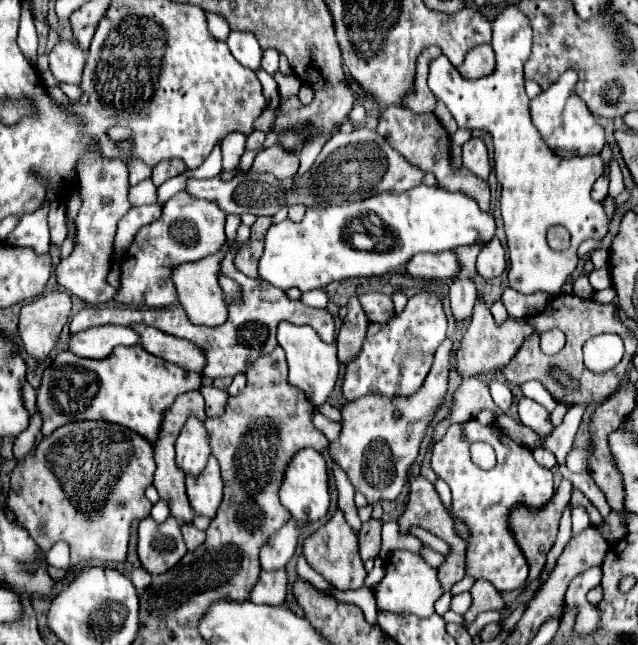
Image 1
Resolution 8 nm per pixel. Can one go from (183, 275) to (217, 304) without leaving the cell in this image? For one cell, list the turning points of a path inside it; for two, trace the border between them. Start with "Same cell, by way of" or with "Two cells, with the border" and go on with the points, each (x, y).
Same cell, by way of (199, 293)

